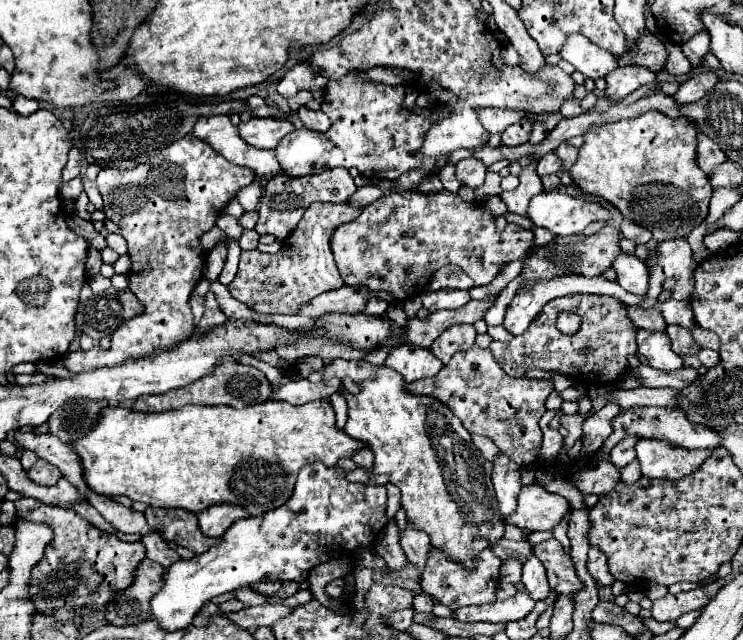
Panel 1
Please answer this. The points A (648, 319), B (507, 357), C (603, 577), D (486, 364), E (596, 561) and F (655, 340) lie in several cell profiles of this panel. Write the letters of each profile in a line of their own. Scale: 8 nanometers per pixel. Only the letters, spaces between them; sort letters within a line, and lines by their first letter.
A
B
C E
D
F

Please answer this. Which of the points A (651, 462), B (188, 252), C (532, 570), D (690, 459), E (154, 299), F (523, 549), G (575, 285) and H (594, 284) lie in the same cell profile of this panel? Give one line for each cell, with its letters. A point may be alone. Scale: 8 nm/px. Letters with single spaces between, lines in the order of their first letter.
A D
B E
C
F
G H

